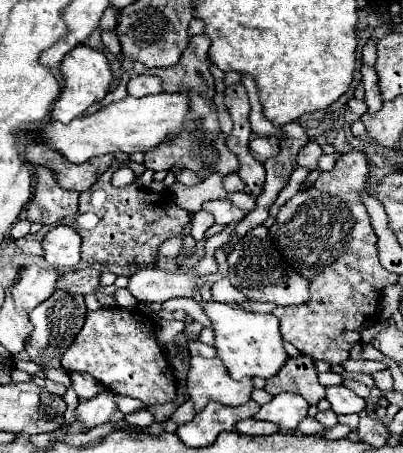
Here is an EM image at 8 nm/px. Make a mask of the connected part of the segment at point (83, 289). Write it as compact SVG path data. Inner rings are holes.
M93 267L67 271L57 281L57 289L71 291L71 293L81 293L81 295L93 293L93 289L97 285L99 285L99 269L93 269Z

